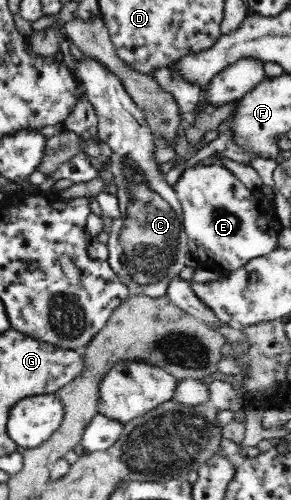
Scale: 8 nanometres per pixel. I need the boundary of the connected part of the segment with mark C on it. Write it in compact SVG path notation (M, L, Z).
M84 56L82 60L75 59L74 64L82 87L97 114L98 137L112 150L109 170L113 173L114 184L118 188L115 198L118 198L120 218L110 220L112 226L107 244L107 261L117 279L128 288L129 296L146 295L160 298L167 294L170 282L184 270L188 256L188 235L184 229L184 215L178 193L174 185L168 184L166 170L156 159L156 136L148 124L145 112L126 91L123 82L92 58Z

